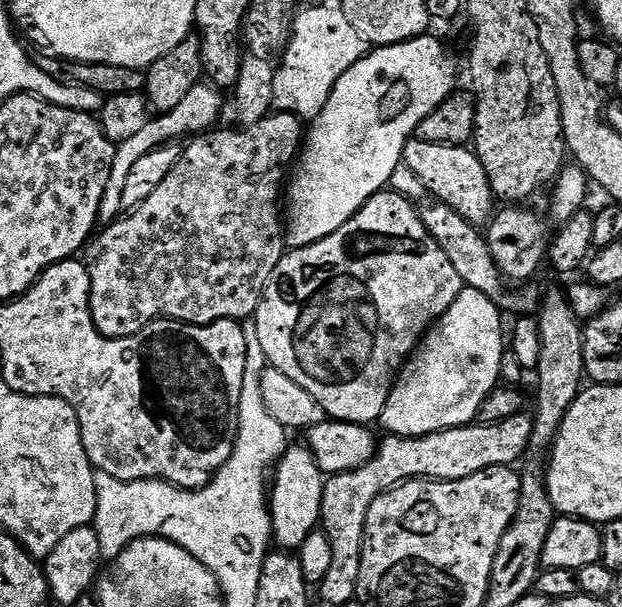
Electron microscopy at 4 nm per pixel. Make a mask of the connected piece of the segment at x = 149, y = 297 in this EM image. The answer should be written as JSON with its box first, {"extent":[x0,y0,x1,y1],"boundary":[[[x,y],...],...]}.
{"extent":[89,111,305,339],"boundary":[[[281,111],[270,113],[263,120],[257,121],[255,125],[249,125],[245,129],[219,130],[212,129],[204,134],[194,136],[188,142],[191,144],[182,148],[179,164],[169,173],[169,177],[165,177],[165,181],[161,181],[161,185],[157,185],[157,190],[140,207],[124,214],[115,222],[106,224],[102,228],[103,232],[100,230],[94,236],[89,247],[89,252],[91,251],[91,259],[89,258],[91,316],[95,322],[95,328],[105,338],[127,339],[130,335],[137,334],[142,327],[149,325],[155,319],[175,319],[179,323],[209,325],[216,323],[219,319],[236,321],[249,319],[258,309],[259,303],[263,299],[265,285],[269,281],[273,269],[277,269],[277,265],[285,254],[285,227],[281,222],[281,196],[285,191],[285,180],[300,154],[301,144],[305,139],[305,123],[299,116]]]}

